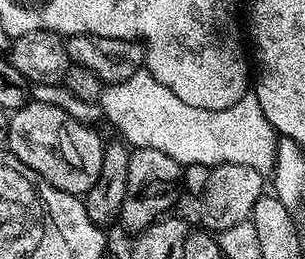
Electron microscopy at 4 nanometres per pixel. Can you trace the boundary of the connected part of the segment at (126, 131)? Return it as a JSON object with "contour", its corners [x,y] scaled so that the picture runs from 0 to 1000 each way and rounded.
{"contour":[[[462,266],[410,313],[348,324],[321,402],[338,421],[338,459],[384,490],[407,521],[393,525],[433,571],[528,575],[528,591],[554,591],[554,606],[567,606],[567,622],[580,622],[600,645],[672,637],[702,649],[725,641],[728,629],[761,629],[764,637],[810,637],[849,656],[866,683],[885,680],[902,656],[908,510],[895,498],[895,483],[882,483],[830,359],[797,367],[790,390],[738,421],[649,417],[646,405],[620,405],[593,390],[593,375],[580,375],[567,344],[548,344],[528,313],[515,313],[515,297],[495,290],[492,274]]]}

